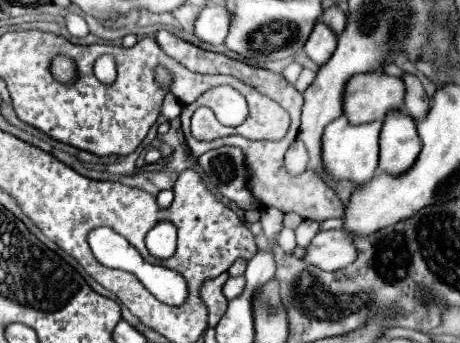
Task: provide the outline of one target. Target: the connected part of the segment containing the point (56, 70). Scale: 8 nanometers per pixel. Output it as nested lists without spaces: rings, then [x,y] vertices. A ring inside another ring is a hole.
[[[56,55],[52,59],[52,65],[50,65],[50,71],[52,75],[56,77],[56,81],[64,83],[64,85],[72,85],[76,81],[76,63],[70,59],[70,57],[60,57]]]

